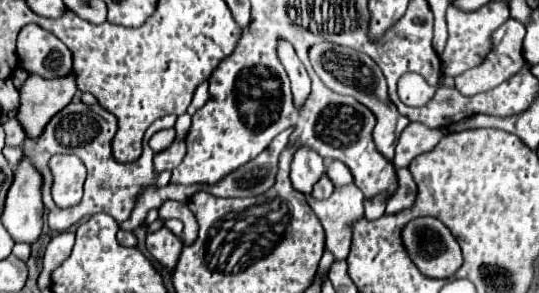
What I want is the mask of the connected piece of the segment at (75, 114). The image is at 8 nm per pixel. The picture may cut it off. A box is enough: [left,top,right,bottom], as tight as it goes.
[22,102,176,232]

